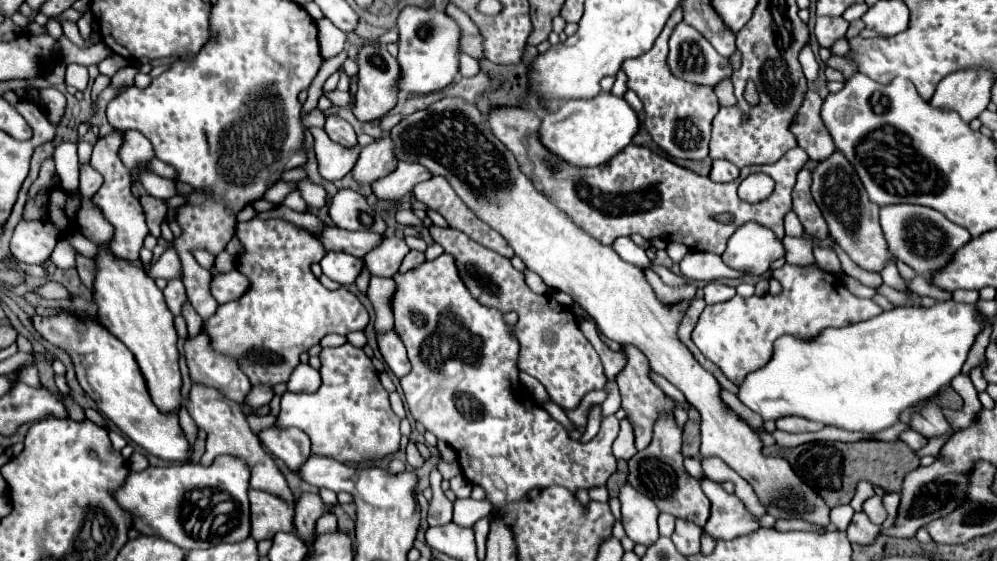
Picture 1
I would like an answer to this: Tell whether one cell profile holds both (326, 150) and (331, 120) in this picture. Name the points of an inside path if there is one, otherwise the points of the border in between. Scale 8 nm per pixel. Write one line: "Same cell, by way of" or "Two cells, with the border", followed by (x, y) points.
Two cells, with the border (324, 128), (324, 131), (326, 131), (328, 137), (334, 143), (346, 149), (353, 149), (357, 144)

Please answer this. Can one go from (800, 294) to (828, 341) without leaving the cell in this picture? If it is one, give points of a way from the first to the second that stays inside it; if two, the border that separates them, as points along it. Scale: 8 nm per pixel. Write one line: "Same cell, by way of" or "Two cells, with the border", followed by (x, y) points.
Two cells, with the border (773, 355), (775, 342), (784, 335), (794, 336), (797, 339), (806, 341), (814, 340), (820, 336), (823, 330), (861, 323), (877, 316)

